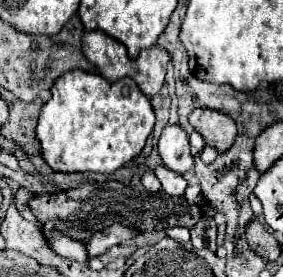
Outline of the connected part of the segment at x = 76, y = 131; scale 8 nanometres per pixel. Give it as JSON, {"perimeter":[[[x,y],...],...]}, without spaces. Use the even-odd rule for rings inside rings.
{"perimeter":[[[67,71],[63,73],[51,87],[51,99],[41,107],[35,139],[41,145],[41,153],[45,163],[53,171],[61,173],[115,173],[119,167],[129,163],[133,157],[141,153],[147,137],[151,135],[155,125],[155,113],[147,97],[137,89],[135,81],[119,79],[109,83],[97,73],[87,71]]]}

